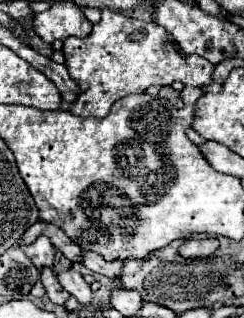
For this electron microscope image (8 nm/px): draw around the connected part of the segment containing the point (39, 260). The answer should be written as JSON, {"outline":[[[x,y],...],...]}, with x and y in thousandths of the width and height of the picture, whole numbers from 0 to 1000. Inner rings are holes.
{"outline":[[[160,742],[127,767],[102,767],[94,755],[78,755],[78,774],[111,799],[111,811],[127,811],[127,824],[143,830],[152,849],[168,849],[184,836],[217,843],[217,799],[225,799],[217,786],[225,780],[217,780],[217,767],[209,767],[209,755],[193,742]]]}

